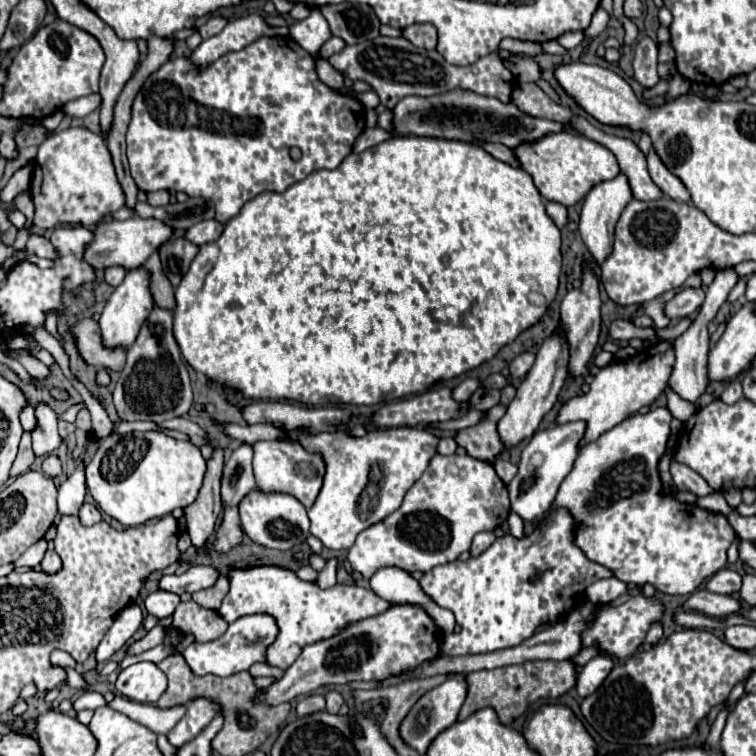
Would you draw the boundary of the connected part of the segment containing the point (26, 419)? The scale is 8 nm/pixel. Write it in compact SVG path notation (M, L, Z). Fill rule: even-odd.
M31 404L21 410L19 418L21 418L21 426L23 426L25 430L33 430L33 428L35 428L35 414L33 414L33 406L31 406Z

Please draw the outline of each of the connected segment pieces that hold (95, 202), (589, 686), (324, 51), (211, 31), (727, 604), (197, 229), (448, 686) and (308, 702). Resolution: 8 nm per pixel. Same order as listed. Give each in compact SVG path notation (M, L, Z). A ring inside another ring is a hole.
M67 128L63 132L51 134L45 142L41 142L31 180L31 198L35 204L33 224L39 228L55 228L57 224L81 224L85 228L93 228L105 214L119 210L125 204L125 196L117 182L115 168L103 136L87 128Z
M599 654L593 660L589 660L579 670L579 676L577 676L577 694L581 698L593 694L603 684L603 680L609 676L611 668L613 668L613 660L609 656L605 656L605 654Z
M333 36L331 40L327 40L327 42L321 46L321 50L319 50L319 58L327 60L329 56L333 56L333 54L335 54L335 52L339 52L339 50L343 50L343 40Z
M211 16L205 24L199 26L199 34L201 34L203 38L211 38L211 36L219 34L225 24L227 24L227 18L223 18L223 16Z
M699 590L699 592L691 594L691 598L685 602L685 608L703 612L711 618L727 618L727 616L739 614L741 602L733 596L715 594L715 592L709 592L709 590Z
M205 220L205 222L191 226L185 232L185 238L189 242L193 242L195 246L201 246L201 244L207 244L207 242L213 242L215 238L219 238L221 232L223 232L223 224L219 224L217 220Z
M453 674L449 676L443 684L435 686L433 690L429 690L427 694L423 694L419 698L419 702L411 708L411 712L407 714L407 718L403 720L401 724L401 738L411 746L415 748L419 754L425 754L429 742L445 728L449 728L455 720L457 720L457 714L461 710L461 704L465 702L465 696L467 696L467 680L465 680L465 674Z
M313 694L313 696L303 698L303 700L297 704L297 714L299 714L299 716L307 716L307 714L319 712L319 710L323 710L323 708L325 708L325 696Z

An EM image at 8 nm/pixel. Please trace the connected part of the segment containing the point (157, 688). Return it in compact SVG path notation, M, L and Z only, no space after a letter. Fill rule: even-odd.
M141 662L121 672L115 688L129 700L155 704L167 688L167 676L153 662Z

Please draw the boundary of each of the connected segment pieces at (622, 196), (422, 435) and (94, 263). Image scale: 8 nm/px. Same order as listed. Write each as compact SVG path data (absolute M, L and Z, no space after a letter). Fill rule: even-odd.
M619 172L613 180L605 180L605 182L593 186L589 190L589 194L585 196L583 210L581 210L581 220L579 220L579 232L581 232L581 238L583 238L585 246L589 248L591 256L597 264L601 264L609 256L611 246L613 246L615 224L617 224L621 212L625 210L625 206L631 200L633 200L633 192L631 192L631 186L629 186L629 178L623 172Z
M221 424L223 432L239 442L255 444L257 440L277 440L277 438L291 438L303 444L311 452L321 452L327 464L325 472L325 482L323 488L315 500L315 504L309 508L309 520L311 520L311 534L323 542L325 548L329 550L349 550L355 544L355 538L373 526L375 522L381 522L387 518L393 510L397 510L403 502L405 492L415 484L415 480L425 472L429 460L435 456L437 448L437 438L425 430L417 428L389 428L389 430L373 430L367 432L363 438L349 438L345 432L337 434L307 434L303 430L295 432L283 432L271 424L255 424L255 426L239 426L239 424Z
M133 216L129 220L107 220L107 222L99 222L93 228L93 240L87 244L85 252L83 252L83 262L87 262L91 268L95 270L105 270L111 266L121 266L125 270L135 270L139 268L149 256L151 252L155 252L163 242L169 240L171 236L171 228L165 226L159 220L145 220L139 216Z

